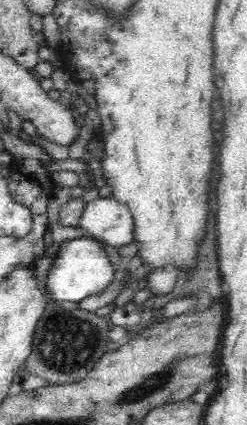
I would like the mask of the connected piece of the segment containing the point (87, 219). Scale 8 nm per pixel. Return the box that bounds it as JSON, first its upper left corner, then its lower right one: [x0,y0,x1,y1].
[79,196,132,246]

